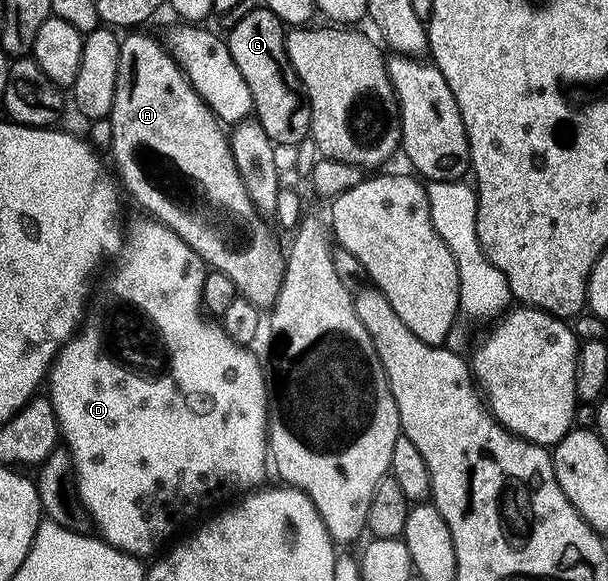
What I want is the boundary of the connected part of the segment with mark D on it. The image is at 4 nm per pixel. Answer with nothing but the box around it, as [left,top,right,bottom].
[49,219,269,559]

